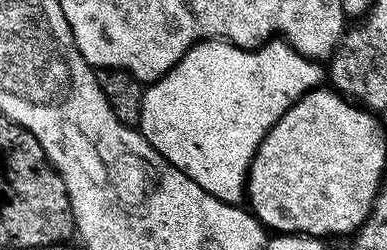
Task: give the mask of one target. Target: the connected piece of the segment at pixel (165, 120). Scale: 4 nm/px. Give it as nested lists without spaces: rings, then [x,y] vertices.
[[[203,42],[201,44],[195,44],[193,48],[188,50],[188,54],[184,54],[184,58],[180,58],[180,62],[172,71],[164,74],[158,80],[153,81],[153,83],[143,91],[140,131],[142,135],[146,137],[146,141],[148,141],[168,163],[176,166],[184,174],[188,174],[188,178],[192,178],[192,182],[196,182],[204,190],[208,190],[208,194],[212,194],[216,198],[220,198],[229,204],[241,205],[248,192],[247,184],[250,164],[254,161],[254,155],[262,144],[262,139],[297,100],[323,83],[323,69],[321,72],[314,64],[317,63],[315,63],[313,59],[301,56],[296,49],[291,48],[290,45],[285,42],[267,42],[257,50],[238,48],[235,44],[225,42]]]

